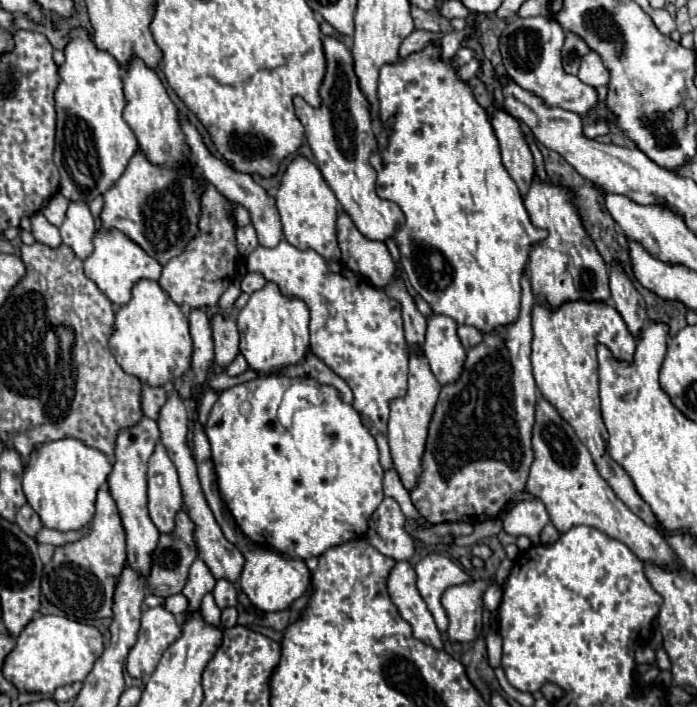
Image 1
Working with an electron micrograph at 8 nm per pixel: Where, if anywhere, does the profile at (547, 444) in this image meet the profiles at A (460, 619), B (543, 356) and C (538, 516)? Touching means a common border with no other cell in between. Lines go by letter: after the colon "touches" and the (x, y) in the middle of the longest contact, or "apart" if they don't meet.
A: apart
B: touches (594, 463)
C: touches (545, 508)

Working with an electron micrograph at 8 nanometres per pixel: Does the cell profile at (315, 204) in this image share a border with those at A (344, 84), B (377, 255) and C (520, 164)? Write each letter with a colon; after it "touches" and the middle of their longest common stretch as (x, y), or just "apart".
A: touches (327, 184)
B: touches (337, 237)
C: apart

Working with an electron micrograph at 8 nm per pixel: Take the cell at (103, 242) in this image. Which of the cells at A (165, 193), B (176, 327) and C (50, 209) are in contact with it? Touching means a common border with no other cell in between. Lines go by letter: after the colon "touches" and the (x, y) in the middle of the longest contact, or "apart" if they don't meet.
A: touches (135, 243)
B: touches (133, 288)
C: apart

